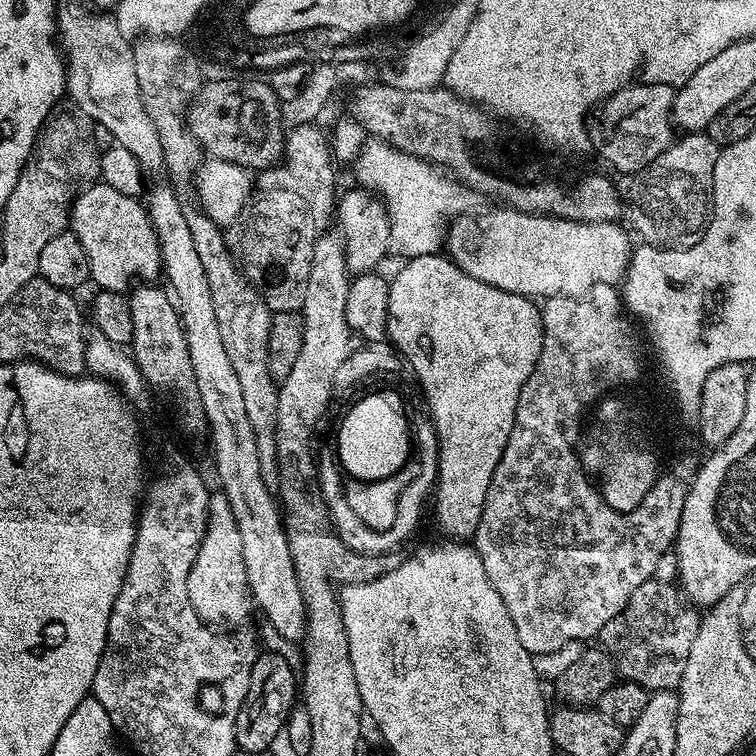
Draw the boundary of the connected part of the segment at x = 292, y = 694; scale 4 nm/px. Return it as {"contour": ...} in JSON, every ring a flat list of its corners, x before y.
{"contour":[[276,652,257,655,254,666,246,678,244,701,236,712,236,744,244,752,267,753,274,738,285,731,288,713,298,700,298,676,292,673,288,660]]}

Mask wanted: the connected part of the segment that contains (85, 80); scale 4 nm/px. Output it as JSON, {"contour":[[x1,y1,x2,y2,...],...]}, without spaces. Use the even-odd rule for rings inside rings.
{"contour":[[80,4,61,7,58,12,58,44,66,61,66,92,93,122,106,126,115,143,130,150,147,173,164,167,162,142,154,134,154,122,142,106,138,74,134,70,133,45,118,30,115,19,103,11,91,12],[104,15,104,16,103,16]]}

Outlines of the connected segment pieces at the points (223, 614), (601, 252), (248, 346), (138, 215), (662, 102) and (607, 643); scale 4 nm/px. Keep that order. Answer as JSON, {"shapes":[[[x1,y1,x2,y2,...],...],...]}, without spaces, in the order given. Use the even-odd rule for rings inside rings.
{"shapes":[[[216,490,209,495,204,536,200,539,194,566,190,566,186,590,193,610,209,626,244,626,248,615,254,612,254,601,248,591,246,562,242,562,242,537,234,510,230,510,230,502,223,491]],[[480,208,460,213,448,225,446,252,453,262,470,278,486,282,498,290,529,298,547,298,549,296,585,296,595,284,619,285,628,272,632,260,634,244,619,227,619,223,578,222,577,220,559,220,556,216,519,212,516,208]],[[199,210,186,211,186,226,190,226,194,250,202,261,202,270,206,270,206,282,210,282,210,299,214,301,214,318,218,318,222,343,231,364,234,365,234,374,238,374,238,383,246,406,246,418,250,418,250,430,254,430,254,442,258,446,262,478,269,486,275,485,278,480,276,423,280,389,277,380,270,374,268,361,270,322,273,313,266,306,262,294,249,284,244,273,240,271,239,264,228,251,228,243,224,240,225,229]],[[103,182,89,184,70,205,70,231,82,242,82,250,86,250,88,274,97,289,124,292,137,282,152,282,157,279,156,275,161,275,160,243,148,217,148,209,137,197,122,194]],[[633,82,620,88,602,105,604,120,593,119,588,126,591,147,612,168,631,174,650,166,658,154,674,143,672,103,676,97,671,84]],[[656,579,642,582,634,594,630,594,630,602,606,626,602,626,598,640,607,652,612,665,616,668,620,680,629,680,638,686,648,689,649,693,666,692,680,687,680,679,686,670,686,662,690,658,690,646,694,646,694,638,698,638,698,626,701,613,690,606,675,583,667,584]]]}

